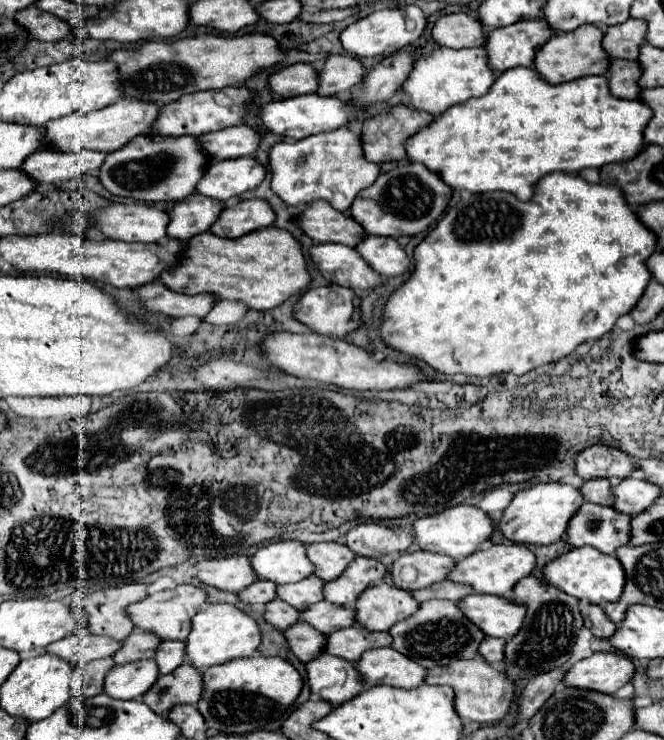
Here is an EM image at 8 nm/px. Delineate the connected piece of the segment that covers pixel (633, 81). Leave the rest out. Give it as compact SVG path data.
M611 59L609 61L609 91L619 99L637 99L639 87L637 79L641 77L641 67L637 61Z

